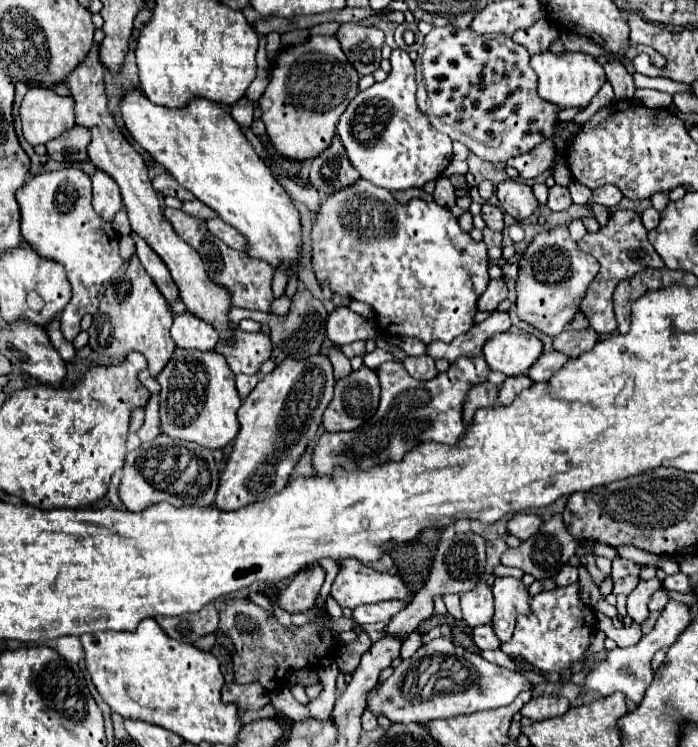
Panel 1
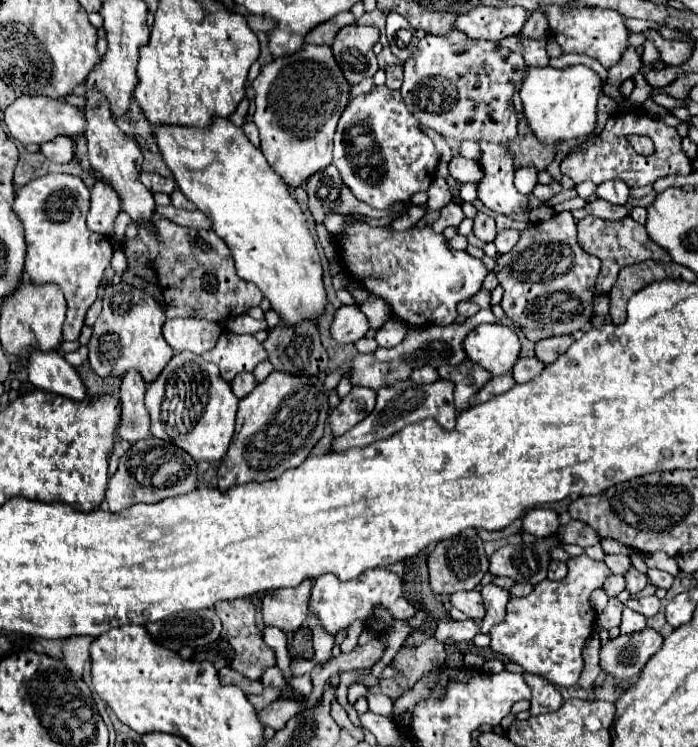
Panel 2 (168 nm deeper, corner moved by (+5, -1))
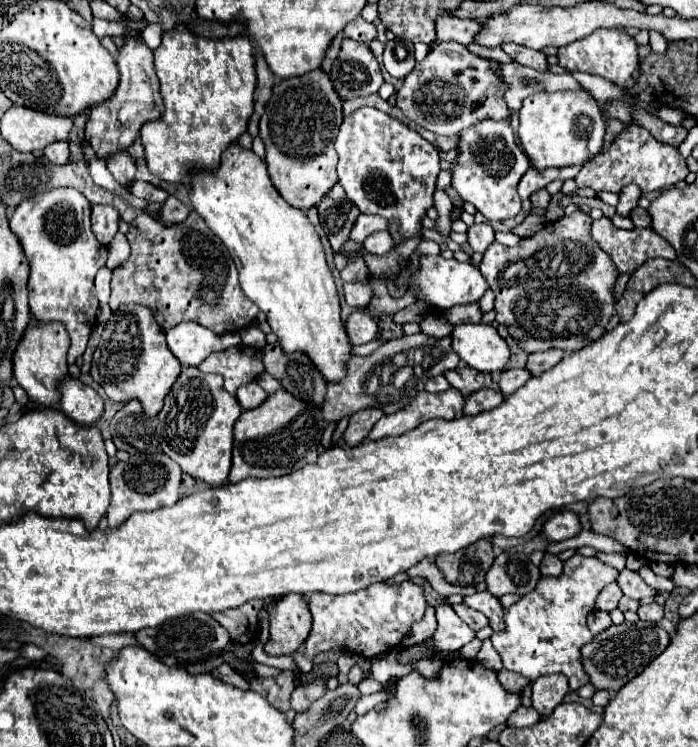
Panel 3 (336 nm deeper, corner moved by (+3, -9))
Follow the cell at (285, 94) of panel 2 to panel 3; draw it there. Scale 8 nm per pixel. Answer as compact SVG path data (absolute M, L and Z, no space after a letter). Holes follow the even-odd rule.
M320 69L300 79L282 81L272 93L272 99L260 117L260 137L266 147L268 175L286 203L300 211L308 211L338 183L334 139L344 119L342 99L338 99L330 77Z

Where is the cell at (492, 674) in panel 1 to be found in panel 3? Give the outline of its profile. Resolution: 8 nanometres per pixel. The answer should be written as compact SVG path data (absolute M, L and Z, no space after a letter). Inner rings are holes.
M369 678L361 681L358 684L358 688L362 695L369 695L372 693L376 693L382 689L383 685L376 681L374 678Z

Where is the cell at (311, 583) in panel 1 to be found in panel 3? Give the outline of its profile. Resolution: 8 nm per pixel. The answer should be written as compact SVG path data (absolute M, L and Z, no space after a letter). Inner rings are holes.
M286 595L268 605L270 639L264 645L268 655L292 655L310 633L310 611L302 595Z

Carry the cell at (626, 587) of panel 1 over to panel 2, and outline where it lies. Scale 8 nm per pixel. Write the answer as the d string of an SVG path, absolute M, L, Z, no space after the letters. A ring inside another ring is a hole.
M610 575L604 581L604 591L608 597L616 597L618 593L622 593L624 591L624 577L622 575Z

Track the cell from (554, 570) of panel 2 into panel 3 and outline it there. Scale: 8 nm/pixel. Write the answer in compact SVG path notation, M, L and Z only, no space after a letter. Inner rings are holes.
M546 551L544 553L544 559L540 563L540 571L544 575L560 575L562 573L562 561L556 555L552 555L552 553Z

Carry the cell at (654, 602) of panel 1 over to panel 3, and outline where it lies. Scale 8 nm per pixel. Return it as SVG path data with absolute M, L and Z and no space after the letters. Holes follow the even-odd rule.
M658 603L642 605L642 607L638 609L638 615L640 615L640 619L644 619L644 621L654 621L654 623L658 623L658 621L664 617L664 607L658 605Z

